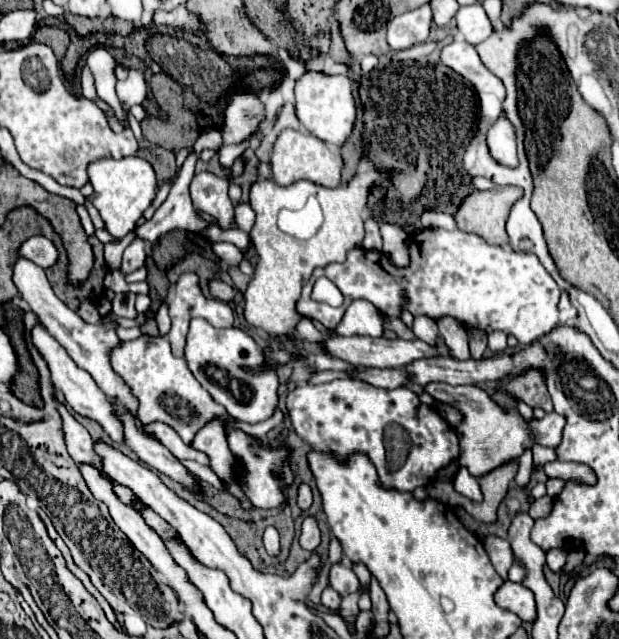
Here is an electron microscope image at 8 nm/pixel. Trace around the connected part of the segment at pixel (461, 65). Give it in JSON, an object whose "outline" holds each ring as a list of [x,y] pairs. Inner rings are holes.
{"outline":[[[457,38],[453,40],[453,44],[445,46],[441,52],[441,62],[453,68],[465,80],[469,80],[479,92],[493,94],[495,98],[505,100],[507,92],[505,92],[503,82],[485,68],[477,50],[465,38]]]}

